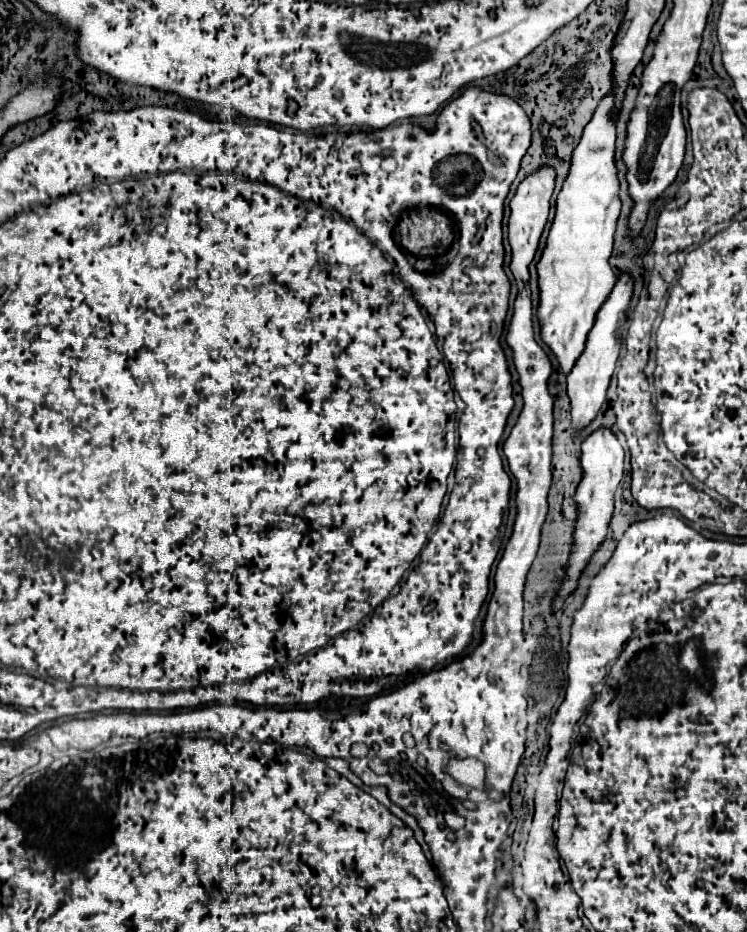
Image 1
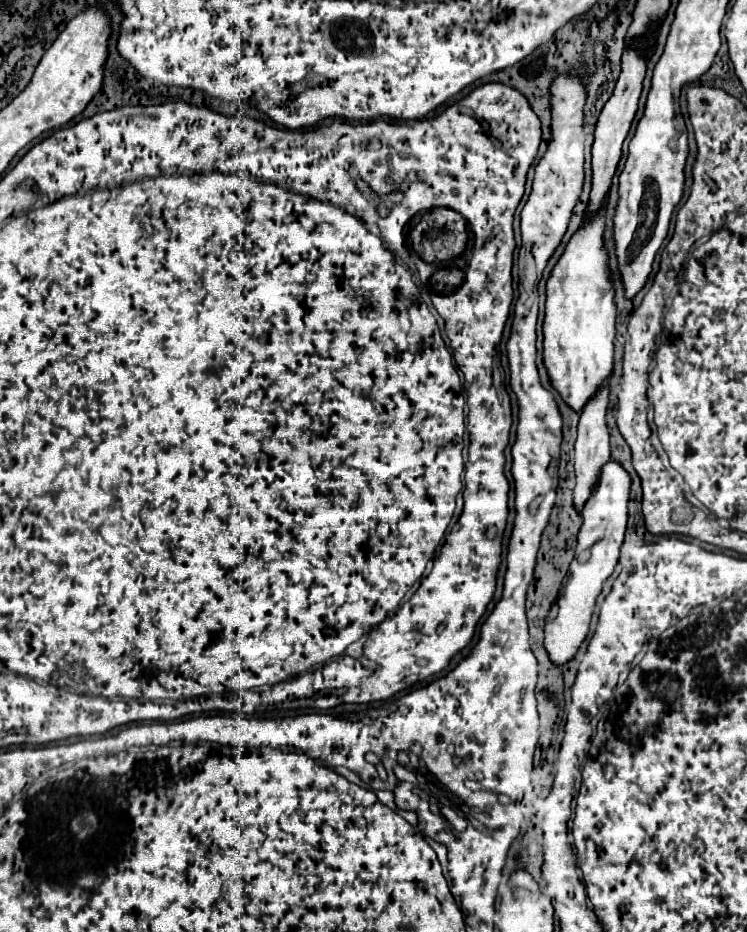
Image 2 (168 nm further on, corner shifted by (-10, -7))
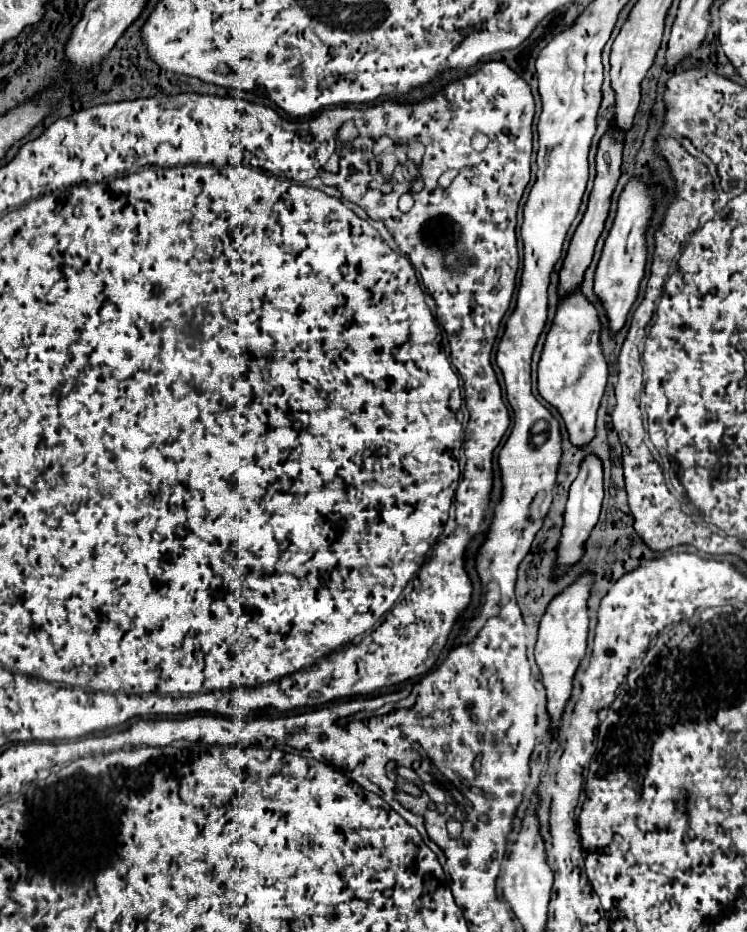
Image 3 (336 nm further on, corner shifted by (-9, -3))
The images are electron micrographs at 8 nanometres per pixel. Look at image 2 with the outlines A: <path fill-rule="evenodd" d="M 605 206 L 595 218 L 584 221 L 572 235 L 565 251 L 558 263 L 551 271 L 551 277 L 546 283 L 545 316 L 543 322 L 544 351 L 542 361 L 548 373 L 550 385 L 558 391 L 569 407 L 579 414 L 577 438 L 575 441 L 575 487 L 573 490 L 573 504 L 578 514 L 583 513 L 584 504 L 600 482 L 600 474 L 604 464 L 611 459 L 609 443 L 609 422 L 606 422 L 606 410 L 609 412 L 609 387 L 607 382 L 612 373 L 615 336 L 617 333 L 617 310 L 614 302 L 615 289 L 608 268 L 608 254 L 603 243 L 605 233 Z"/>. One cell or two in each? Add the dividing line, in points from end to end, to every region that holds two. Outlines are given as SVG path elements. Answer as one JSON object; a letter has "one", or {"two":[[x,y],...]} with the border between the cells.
{"A":{"two":[[606,385],[603,385],[587,401],[580,414]]}}

